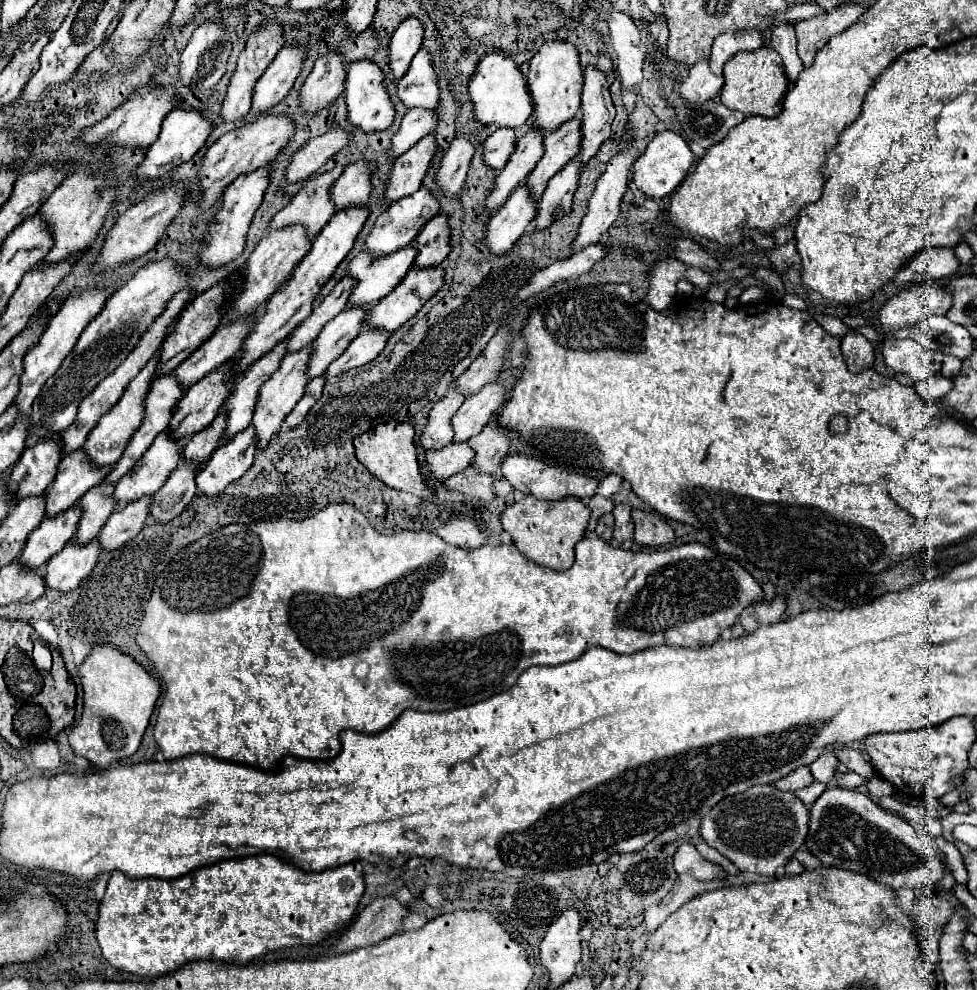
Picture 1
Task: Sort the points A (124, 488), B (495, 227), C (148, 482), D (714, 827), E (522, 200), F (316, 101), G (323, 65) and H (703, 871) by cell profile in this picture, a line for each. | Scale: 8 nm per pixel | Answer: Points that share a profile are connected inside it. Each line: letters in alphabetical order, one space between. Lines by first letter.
A C
B E
D
F G
H

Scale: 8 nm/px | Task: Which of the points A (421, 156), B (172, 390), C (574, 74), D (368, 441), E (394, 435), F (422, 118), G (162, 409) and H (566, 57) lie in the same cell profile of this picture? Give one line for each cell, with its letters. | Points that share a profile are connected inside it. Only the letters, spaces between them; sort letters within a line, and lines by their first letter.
A
B G
C H
D E
F

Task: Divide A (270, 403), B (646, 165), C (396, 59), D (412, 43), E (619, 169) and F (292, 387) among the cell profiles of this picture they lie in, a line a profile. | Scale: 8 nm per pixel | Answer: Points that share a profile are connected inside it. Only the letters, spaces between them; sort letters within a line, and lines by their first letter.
A F
B
C D
E

